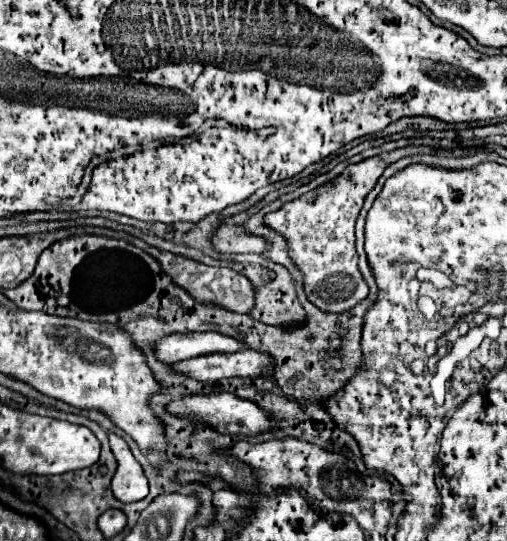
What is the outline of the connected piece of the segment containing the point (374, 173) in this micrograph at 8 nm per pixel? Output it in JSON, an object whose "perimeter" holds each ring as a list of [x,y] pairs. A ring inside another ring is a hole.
{"perimeter":[[[399,148],[387,154],[367,158],[359,164],[351,164],[335,180],[303,194],[301,198],[287,202],[277,212],[265,216],[265,224],[281,232],[289,240],[289,256],[303,272],[303,284],[307,298],[325,312],[347,312],[369,296],[369,286],[365,284],[355,250],[355,220],[363,208],[365,196],[373,190],[383,170],[405,156],[435,152],[431,148]]]}

